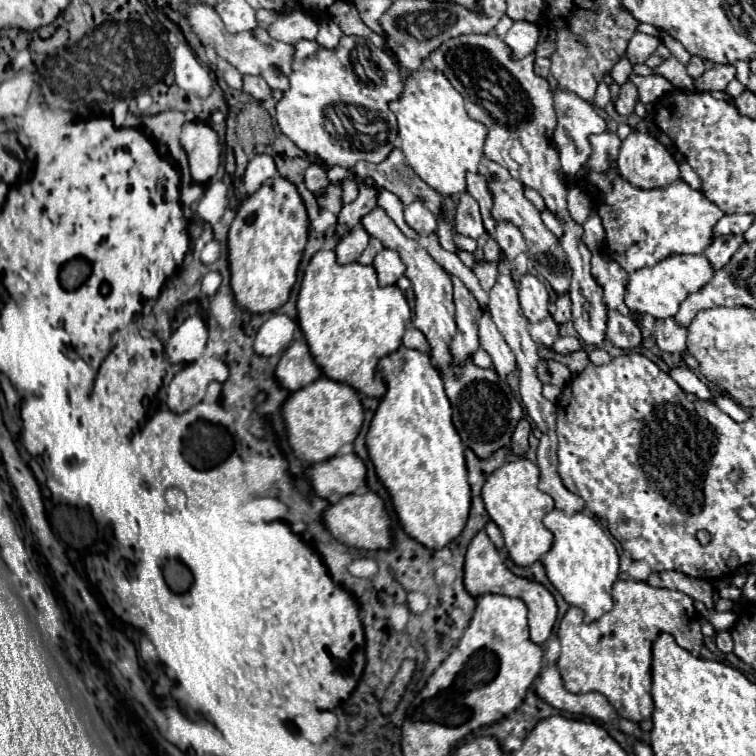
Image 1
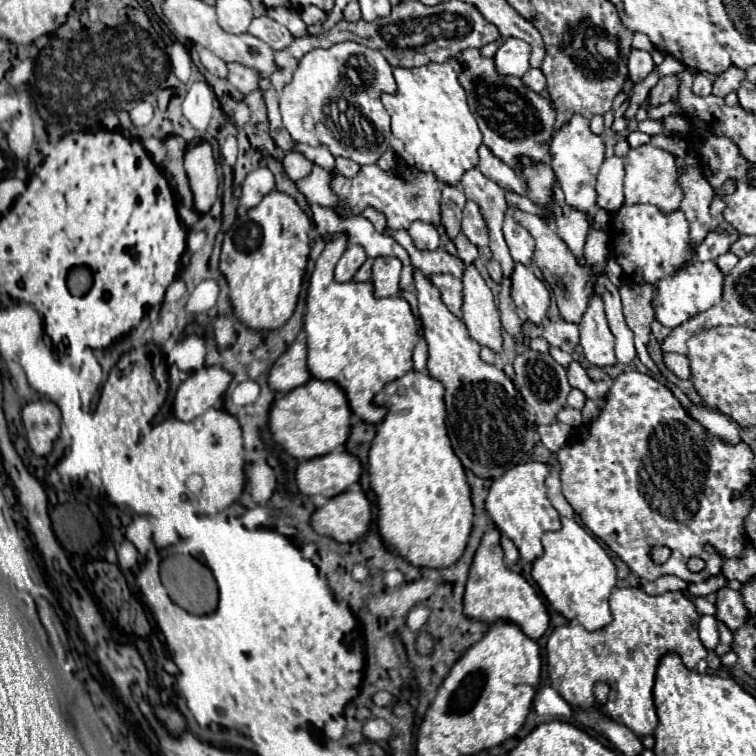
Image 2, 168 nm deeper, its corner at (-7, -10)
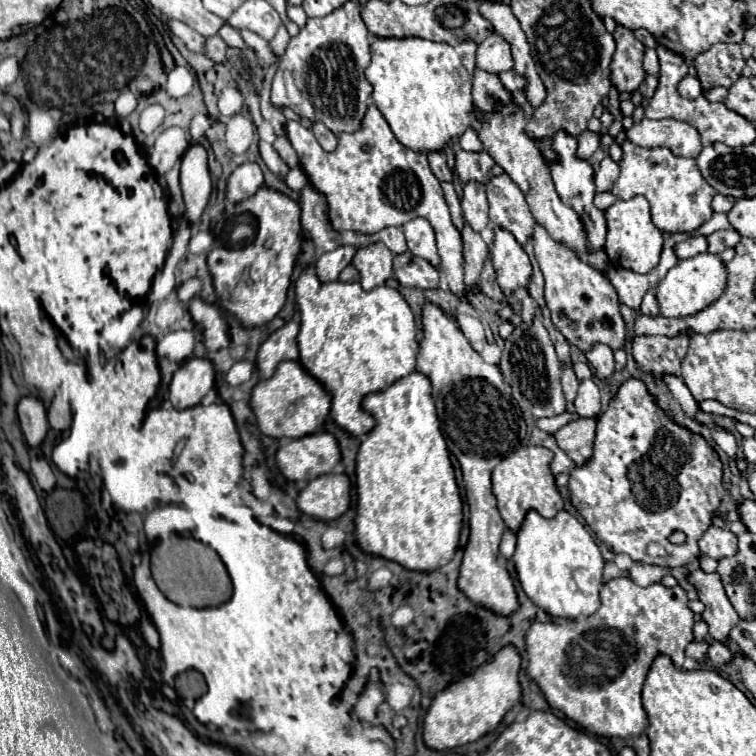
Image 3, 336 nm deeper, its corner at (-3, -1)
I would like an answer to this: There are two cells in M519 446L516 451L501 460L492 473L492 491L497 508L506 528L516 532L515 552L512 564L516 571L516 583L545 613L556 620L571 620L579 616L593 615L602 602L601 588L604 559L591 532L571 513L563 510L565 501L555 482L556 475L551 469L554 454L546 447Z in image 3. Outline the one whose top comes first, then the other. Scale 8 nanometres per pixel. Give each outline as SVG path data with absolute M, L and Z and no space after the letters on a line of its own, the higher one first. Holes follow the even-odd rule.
M537 444L537 447L519 446L516 451L501 460L492 473L492 491L495 495L497 508L506 528L519 529L527 511L534 509L546 519L552 519L562 511L565 505L561 493L555 482L556 475L551 469L554 454L546 447Z
M534 509L527 511L523 524L516 532L515 552L512 555L512 564L516 571L516 583L531 598L533 604L538 605L545 613L556 620L571 620L579 616L593 615L602 602L601 588L604 570L604 559L591 532L571 513L559 511L552 519L542 517Z

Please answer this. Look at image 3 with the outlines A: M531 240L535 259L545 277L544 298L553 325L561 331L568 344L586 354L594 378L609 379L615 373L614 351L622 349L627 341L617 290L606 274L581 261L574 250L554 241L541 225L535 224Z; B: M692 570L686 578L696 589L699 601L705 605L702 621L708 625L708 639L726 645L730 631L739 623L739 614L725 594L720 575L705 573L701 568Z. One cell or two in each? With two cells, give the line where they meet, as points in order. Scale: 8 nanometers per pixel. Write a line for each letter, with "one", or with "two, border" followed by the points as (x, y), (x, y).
A: two, border (613, 352), (606, 344), (596, 342), (586, 354)
B: one

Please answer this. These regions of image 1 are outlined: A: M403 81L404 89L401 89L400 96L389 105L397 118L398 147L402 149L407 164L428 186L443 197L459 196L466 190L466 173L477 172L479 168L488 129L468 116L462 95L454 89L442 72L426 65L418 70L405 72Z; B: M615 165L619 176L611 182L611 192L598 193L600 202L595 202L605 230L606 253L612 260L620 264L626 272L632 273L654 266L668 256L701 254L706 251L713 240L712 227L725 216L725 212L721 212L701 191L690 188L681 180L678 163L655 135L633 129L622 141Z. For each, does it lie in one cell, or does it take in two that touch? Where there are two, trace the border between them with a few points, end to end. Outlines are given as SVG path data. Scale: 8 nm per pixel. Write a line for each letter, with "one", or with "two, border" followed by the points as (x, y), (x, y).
A: one
B: two, border (619, 176), (642, 189), (665, 187), (678, 178), (680, 179)

